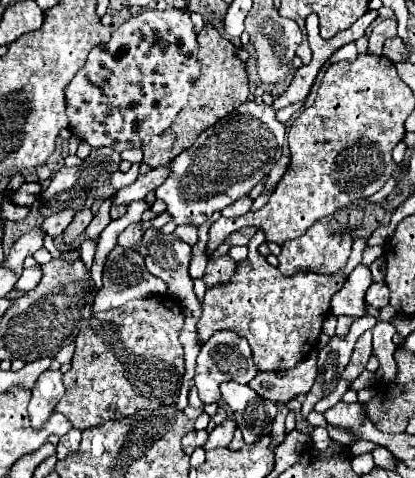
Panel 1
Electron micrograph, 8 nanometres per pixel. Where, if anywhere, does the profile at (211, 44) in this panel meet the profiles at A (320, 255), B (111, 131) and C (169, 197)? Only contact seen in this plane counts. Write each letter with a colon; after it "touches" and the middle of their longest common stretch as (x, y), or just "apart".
A: apart
B: touches (188, 95)
C: touches (207, 128)

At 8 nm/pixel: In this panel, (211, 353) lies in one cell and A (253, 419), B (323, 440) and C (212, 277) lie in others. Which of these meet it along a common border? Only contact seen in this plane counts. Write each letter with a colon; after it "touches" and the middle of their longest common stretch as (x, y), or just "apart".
A: touches (228, 381)
B: apart
C: apart

